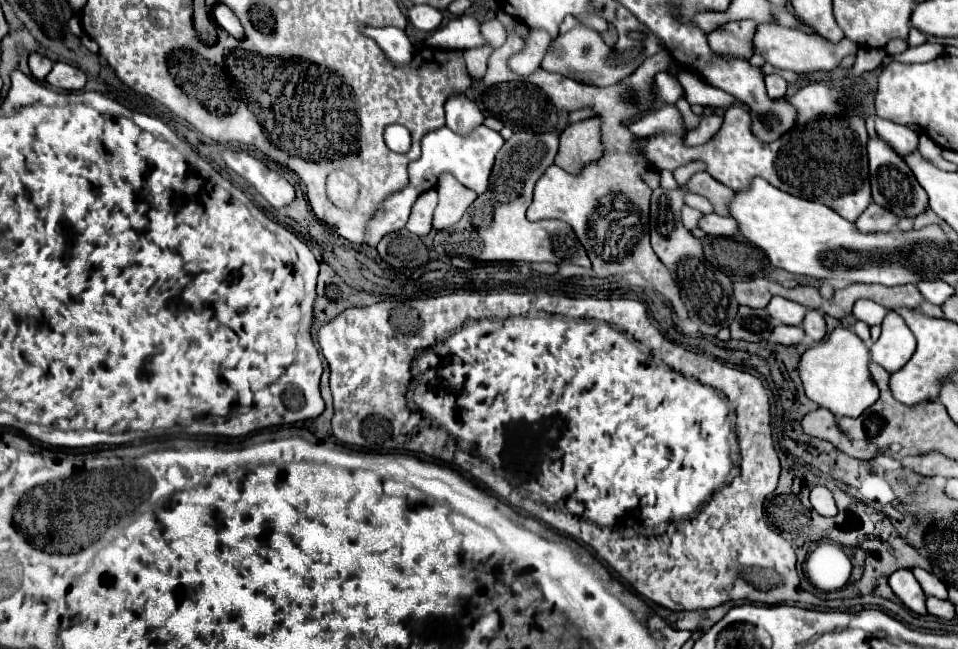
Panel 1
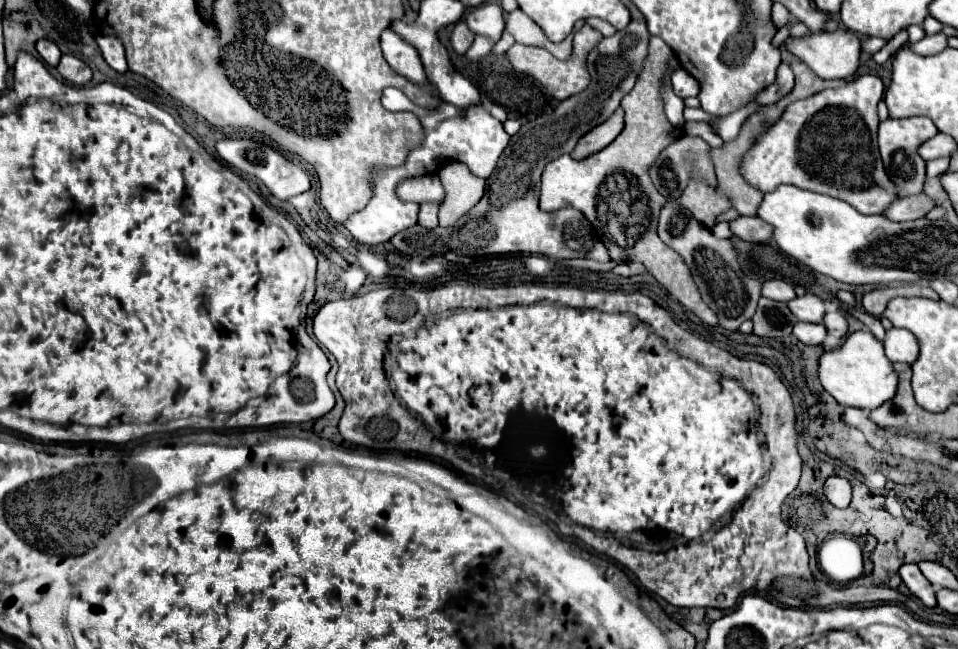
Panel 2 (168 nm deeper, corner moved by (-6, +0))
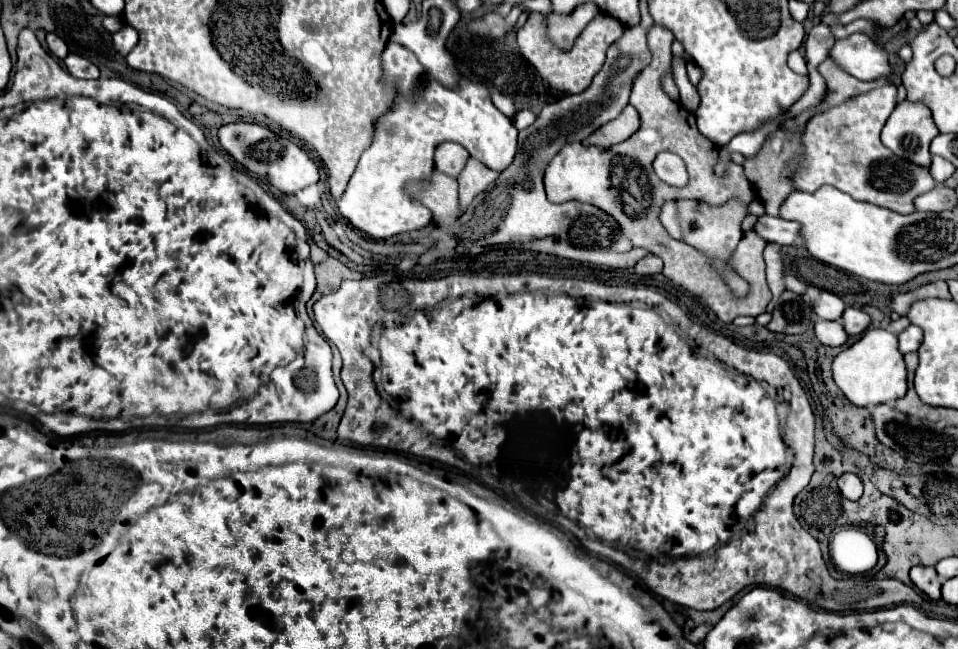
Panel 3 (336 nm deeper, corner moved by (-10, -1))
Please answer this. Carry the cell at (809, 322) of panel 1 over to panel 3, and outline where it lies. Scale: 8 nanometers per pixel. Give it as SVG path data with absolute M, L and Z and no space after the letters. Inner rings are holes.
M846 307L842 317L840 317L840 323L842 323L842 327L846 329L846 333L850 337L856 337L856 335L860 335L860 333L864 333L868 329L870 317L864 311L860 311L860 309Z

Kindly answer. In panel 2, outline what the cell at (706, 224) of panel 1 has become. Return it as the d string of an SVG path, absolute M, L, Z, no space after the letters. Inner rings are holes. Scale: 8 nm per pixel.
M740 216L738 220L730 222L730 230L734 232L734 236L746 242L768 242L772 238L772 226L768 226L768 222L758 216Z

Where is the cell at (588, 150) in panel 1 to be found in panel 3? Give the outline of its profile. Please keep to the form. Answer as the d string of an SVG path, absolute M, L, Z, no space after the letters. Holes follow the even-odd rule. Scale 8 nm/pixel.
M626 105L624 111L612 119L610 123L606 123L604 127L596 129L590 137L586 137L582 143L588 147L588 145L596 145L596 147L604 147L604 149L610 149L612 145L620 143L620 141L626 141L632 133L636 133L640 127L640 117L638 117L638 111L632 107L632 105Z

